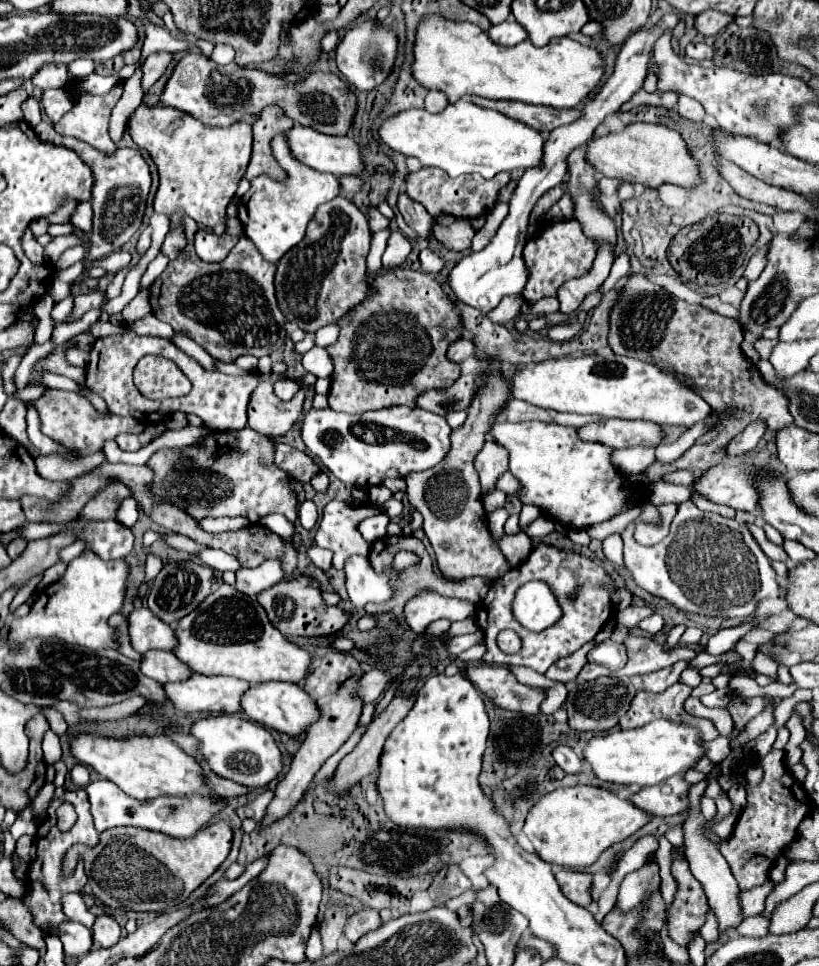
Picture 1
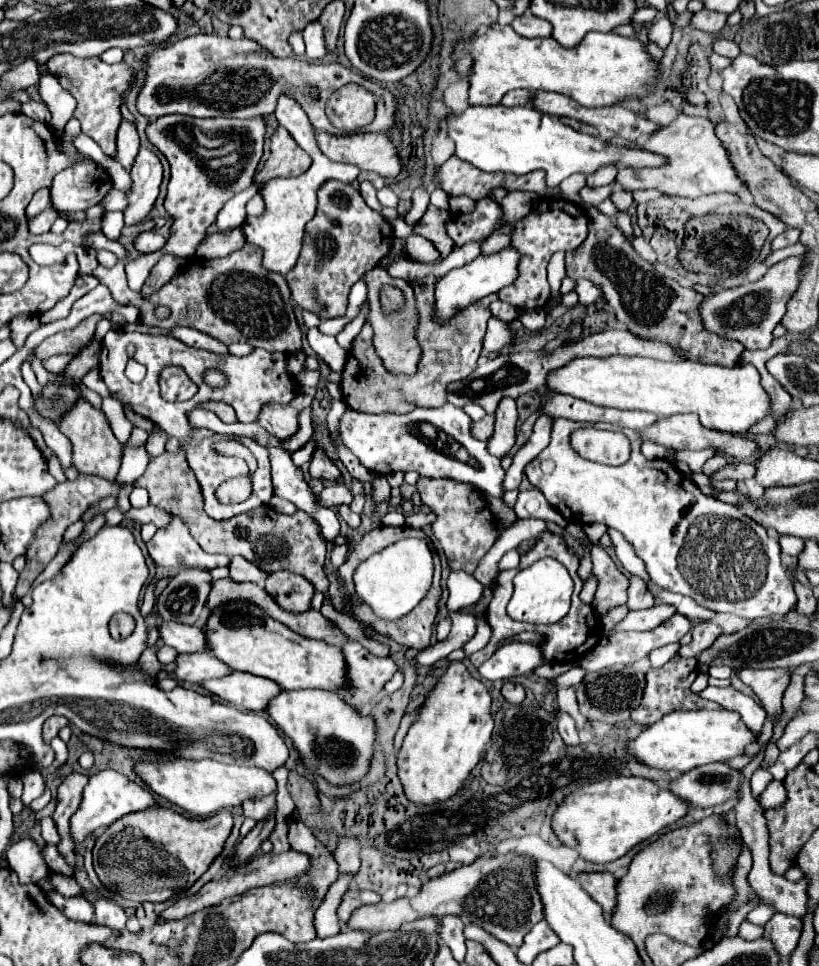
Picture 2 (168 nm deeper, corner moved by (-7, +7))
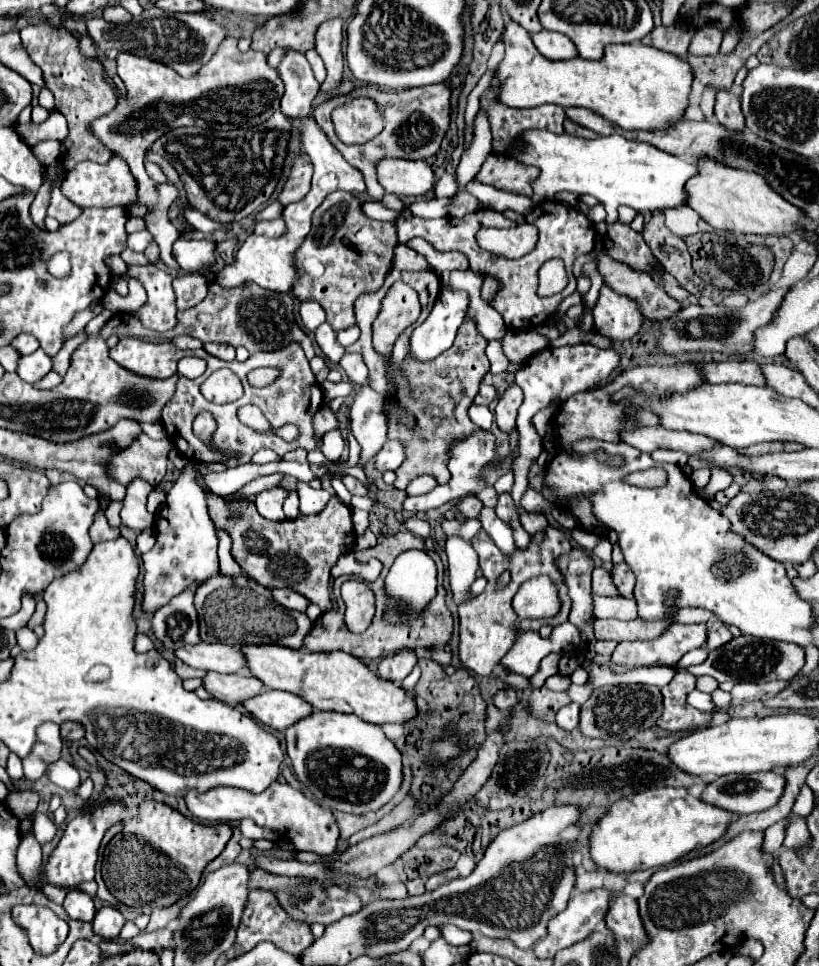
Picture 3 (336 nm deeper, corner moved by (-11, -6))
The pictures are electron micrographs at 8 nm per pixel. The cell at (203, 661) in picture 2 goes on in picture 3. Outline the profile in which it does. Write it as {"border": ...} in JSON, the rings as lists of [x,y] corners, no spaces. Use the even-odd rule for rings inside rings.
{"border":[[[208,673],[204,677],[204,687],[222,703],[228,705],[242,705],[250,697],[260,695],[266,687],[256,677],[248,677],[242,673],[236,675],[222,675],[222,673]]]}

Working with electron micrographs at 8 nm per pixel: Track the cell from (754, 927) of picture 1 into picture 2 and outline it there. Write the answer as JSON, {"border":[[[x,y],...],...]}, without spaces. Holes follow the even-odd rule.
{"border":[[[744,920],[744,922],[740,924],[740,932],[738,932],[738,934],[740,934],[742,938],[754,940],[754,938],[758,938],[758,936],[764,934],[764,928],[762,928],[762,926],[756,926],[756,924],[748,922],[748,920]]]}

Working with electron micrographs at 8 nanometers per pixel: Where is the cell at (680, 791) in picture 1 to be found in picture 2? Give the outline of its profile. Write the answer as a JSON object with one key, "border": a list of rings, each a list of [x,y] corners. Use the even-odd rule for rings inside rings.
{"border":[[[724,762],[704,764],[700,768],[692,768],[680,778],[668,784],[670,792],[676,792],[682,800],[686,800],[694,808],[708,808],[726,802],[728,798],[736,798],[740,772],[728,768]]]}

